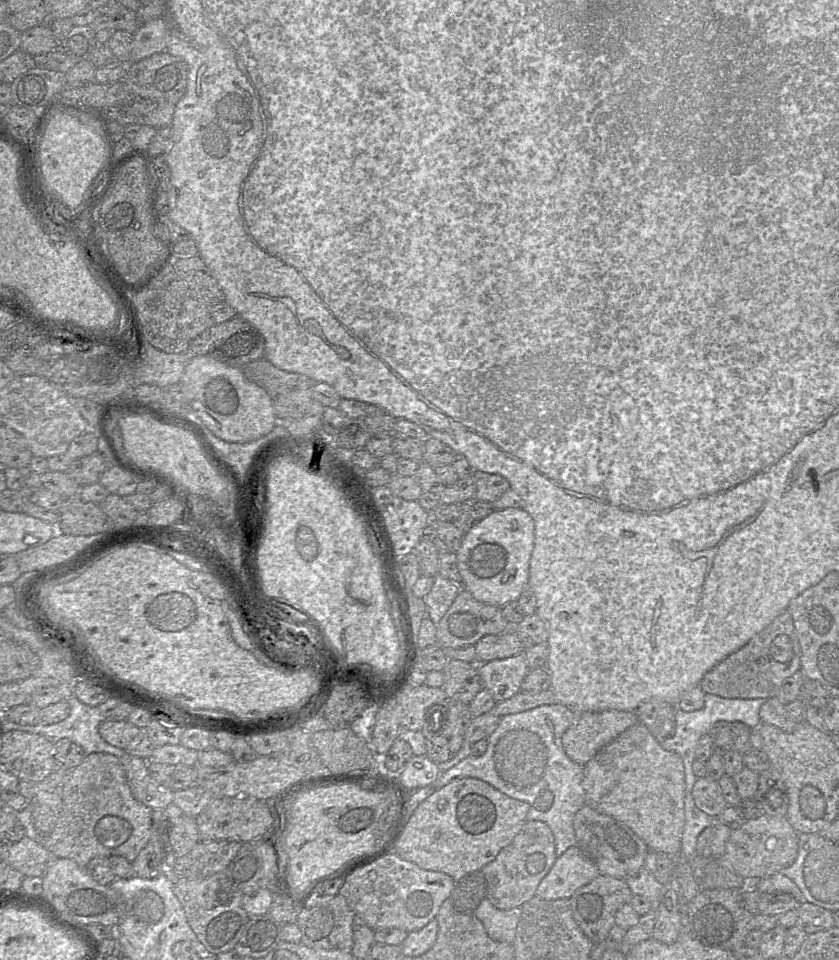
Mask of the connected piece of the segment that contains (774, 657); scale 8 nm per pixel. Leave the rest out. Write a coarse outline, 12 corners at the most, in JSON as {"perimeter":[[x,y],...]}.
{"perimeter":[[786,609],[699,687],[768,699],[801,669]]}

